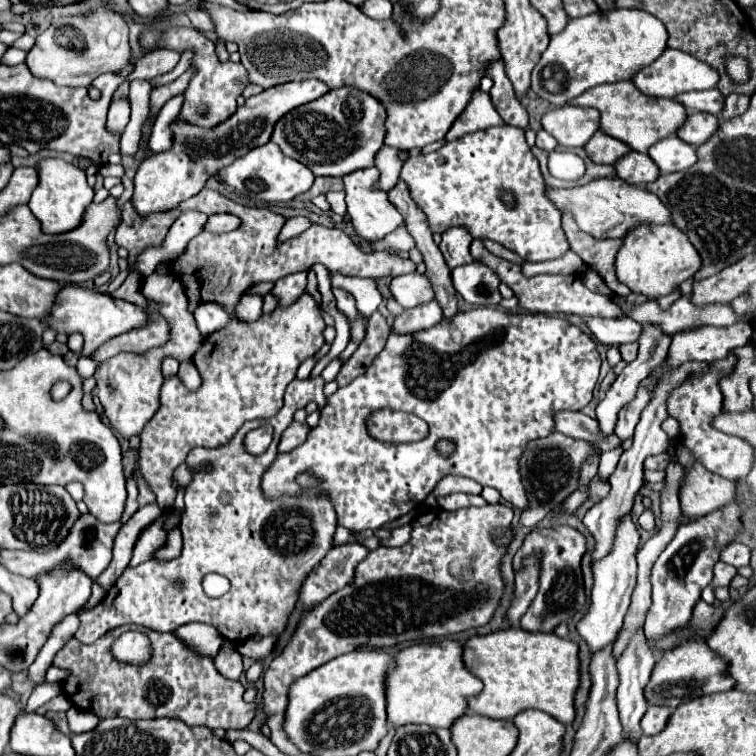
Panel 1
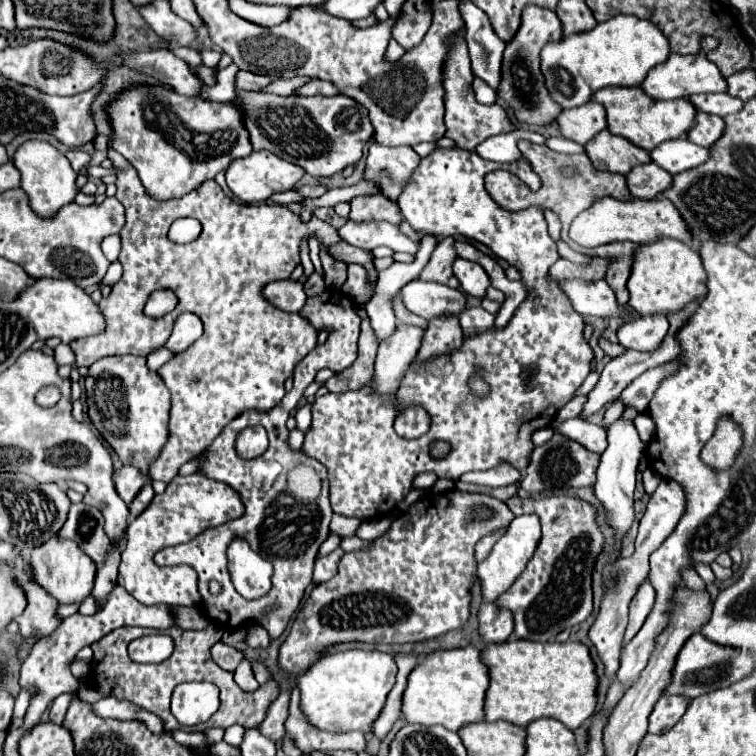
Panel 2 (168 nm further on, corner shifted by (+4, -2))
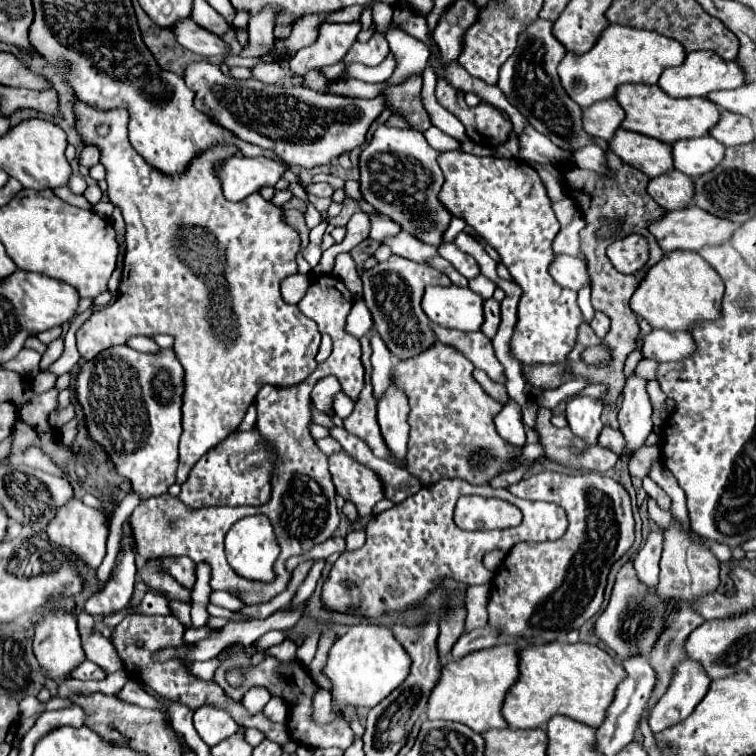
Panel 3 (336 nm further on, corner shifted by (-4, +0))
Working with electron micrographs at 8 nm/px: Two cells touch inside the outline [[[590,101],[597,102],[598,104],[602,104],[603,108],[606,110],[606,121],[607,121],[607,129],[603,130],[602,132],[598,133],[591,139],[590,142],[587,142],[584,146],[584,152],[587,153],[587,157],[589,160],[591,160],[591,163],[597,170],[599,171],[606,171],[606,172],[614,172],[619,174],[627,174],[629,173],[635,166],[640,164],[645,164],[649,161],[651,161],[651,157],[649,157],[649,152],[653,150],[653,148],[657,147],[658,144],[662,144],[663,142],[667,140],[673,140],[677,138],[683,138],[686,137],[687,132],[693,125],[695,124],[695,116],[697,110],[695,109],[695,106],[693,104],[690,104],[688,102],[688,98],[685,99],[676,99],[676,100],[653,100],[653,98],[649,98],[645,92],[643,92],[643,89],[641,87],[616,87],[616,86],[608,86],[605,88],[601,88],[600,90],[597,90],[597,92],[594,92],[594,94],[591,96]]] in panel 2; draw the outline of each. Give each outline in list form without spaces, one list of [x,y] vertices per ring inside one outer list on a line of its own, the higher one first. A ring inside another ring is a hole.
[[[608,86],[594,92],[590,101],[602,104],[605,108],[607,129],[611,134],[621,136],[647,152],[667,140],[686,137],[689,129],[695,124],[697,112],[695,106],[688,102],[688,98],[653,100],[641,87]]]
[[[605,129],[584,146],[584,152],[597,170],[629,173],[635,166],[651,161],[649,152]]]

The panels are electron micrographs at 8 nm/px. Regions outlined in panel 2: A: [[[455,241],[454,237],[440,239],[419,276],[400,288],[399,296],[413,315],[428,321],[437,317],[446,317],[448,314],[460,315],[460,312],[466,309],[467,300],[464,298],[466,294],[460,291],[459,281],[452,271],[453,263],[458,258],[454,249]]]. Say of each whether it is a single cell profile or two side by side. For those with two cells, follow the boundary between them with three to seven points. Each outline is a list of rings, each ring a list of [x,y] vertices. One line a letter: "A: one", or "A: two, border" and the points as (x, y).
A: two, border (417, 277), (438, 282), (459, 289)

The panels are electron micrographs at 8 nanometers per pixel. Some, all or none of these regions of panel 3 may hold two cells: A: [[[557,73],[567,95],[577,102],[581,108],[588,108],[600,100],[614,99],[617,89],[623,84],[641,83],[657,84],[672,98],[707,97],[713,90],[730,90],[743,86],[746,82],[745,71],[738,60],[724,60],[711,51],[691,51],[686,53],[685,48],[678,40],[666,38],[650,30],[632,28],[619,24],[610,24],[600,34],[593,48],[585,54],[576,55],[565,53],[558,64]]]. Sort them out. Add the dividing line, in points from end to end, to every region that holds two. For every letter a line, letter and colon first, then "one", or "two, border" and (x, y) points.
A: two, border (686, 53), (681, 63), (667, 67), (660, 74), (656, 81), (657, 83)

